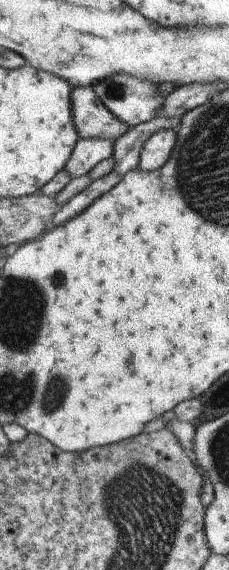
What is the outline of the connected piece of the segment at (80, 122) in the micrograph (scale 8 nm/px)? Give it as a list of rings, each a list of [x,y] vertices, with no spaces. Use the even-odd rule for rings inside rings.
[[[92,87],[72,88],[69,101],[71,101],[71,123],[78,138],[114,140],[126,133],[127,125],[117,121],[117,117],[113,117],[105,109]]]

